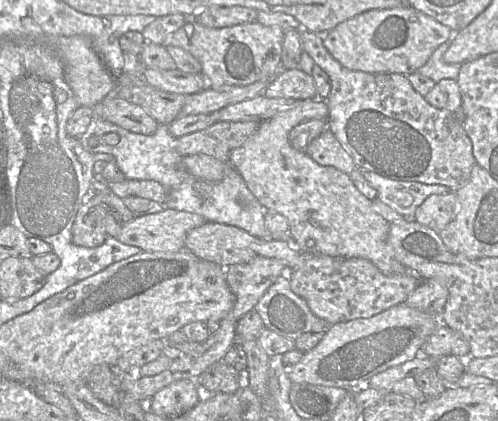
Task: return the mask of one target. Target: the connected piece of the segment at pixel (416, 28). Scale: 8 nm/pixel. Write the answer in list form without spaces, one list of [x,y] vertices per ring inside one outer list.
[[[403,5],[369,10],[342,22],[323,35],[323,44],[333,58],[349,70],[409,75],[428,62],[436,49],[448,40],[451,31],[423,12]]]

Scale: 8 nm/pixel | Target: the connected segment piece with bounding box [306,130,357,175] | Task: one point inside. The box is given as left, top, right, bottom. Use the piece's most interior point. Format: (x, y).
(326, 150)

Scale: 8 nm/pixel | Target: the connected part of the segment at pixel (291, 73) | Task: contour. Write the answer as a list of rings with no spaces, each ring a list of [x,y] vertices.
[[[301,69],[279,70],[265,90],[268,98],[313,100],[318,98],[314,79]]]

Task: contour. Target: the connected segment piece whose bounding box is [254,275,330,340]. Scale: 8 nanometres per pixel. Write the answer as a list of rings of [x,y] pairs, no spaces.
[[[290,275],[279,277],[254,310],[261,316],[265,327],[292,340],[307,332],[326,332],[330,326],[311,311],[302,297],[291,290]]]

